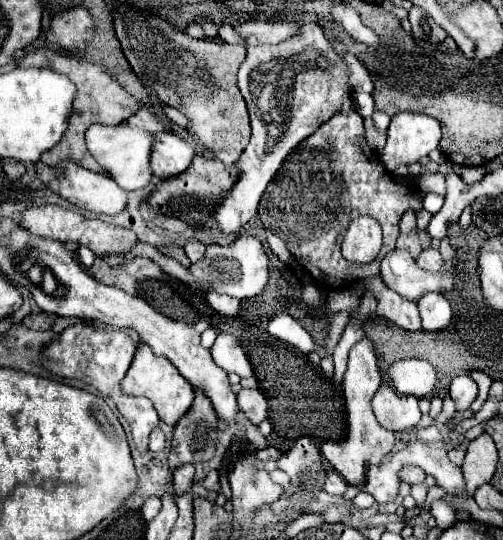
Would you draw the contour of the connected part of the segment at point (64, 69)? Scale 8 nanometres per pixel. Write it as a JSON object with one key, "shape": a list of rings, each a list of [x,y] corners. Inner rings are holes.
{"shape":[[[55,55],[45,67],[57,71],[57,73],[63,73],[67,75],[75,87],[77,87],[77,93],[75,93],[75,99],[73,99],[73,115],[69,119],[69,127],[65,131],[65,135],[61,137],[61,141],[45,151],[41,155],[41,161],[45,165],[57,165],[61,161],[75,161],[91,171],[97,171],[97,173],[105,173],[97,161],[93,159],[93,155],[87,151],[85,147],[85,141],[83,141],[83,135],[87,131],[89,125],[93,123],[101,123],[101,125],[117,125],[117,123],[123,123],[129,115],[133,115],[137,109],[141,109],[143,105],[137,103],[133,97],[129,97],[129,93],[125,93],[125,89],[121,89],[99,65],[93,65],[89,61],[83,61],[79,57],[69,57],[69,55]]]}

